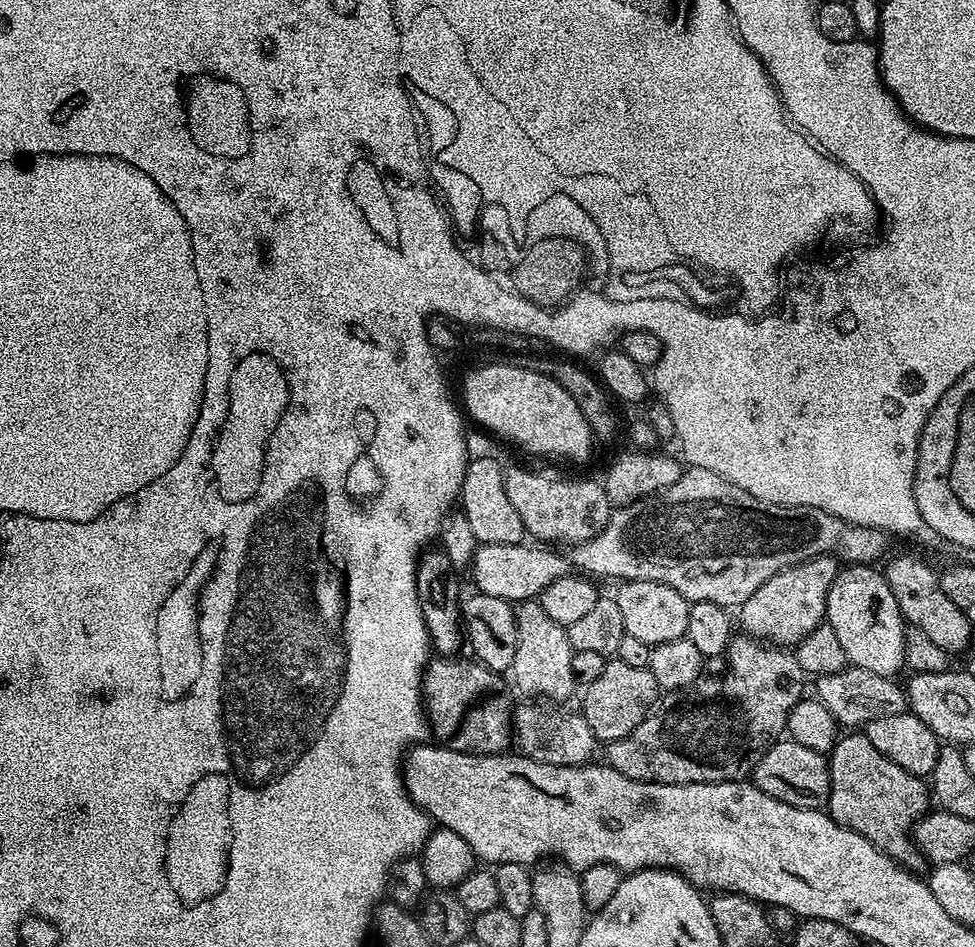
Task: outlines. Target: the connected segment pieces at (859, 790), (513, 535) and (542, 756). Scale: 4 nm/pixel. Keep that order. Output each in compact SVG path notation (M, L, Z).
M863 731L841 735L828 756L830 798L826 811L835 824L862 834L880 852L909 869L922 864L920 849L913 836L914 826L930 808L930 788L921 777L910 774L898 762L890 762Z
M480 456L469 459L466 474L462 478L459 507L464 513L466 522L470 522L470 530L474 530L474 538L480 544L523 544L526 533L522 526L522 518L518 518L518 510L506 498L504 485L505 469L492 456Z
M540 702L517 703L514 708L514 744L523 755L532 760L541 760L547 764L586 764L593 759L592 751L598 747L596 735L586 718L579 711L563 712L560 706L545 706Z

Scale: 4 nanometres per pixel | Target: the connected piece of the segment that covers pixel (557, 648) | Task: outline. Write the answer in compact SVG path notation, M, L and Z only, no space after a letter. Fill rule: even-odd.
M539 599L534 600L521 600L519 603L515 605L515 614L516 614L516 626L517 626L517 644L516 644L516 653L514 654L514 658L511 663L510 669L510 680L512 676L512 680L517 684L518 687L521 688L522 691L525 692L525 697L528 698L539 698L544 702L564 702L560 700L564 700L568 695L572 692L572 687L577 687L578 681L576 675L574 674L574 670L572 669L572 647L570 646L570 642L568 641L568 633L561 624L558 622L554 622L554 618L550 618L550 614L546 614L546 610L542 610L542 606L540 605Z

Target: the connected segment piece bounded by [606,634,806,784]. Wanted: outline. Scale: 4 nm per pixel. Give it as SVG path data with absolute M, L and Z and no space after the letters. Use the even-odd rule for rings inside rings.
M747 634L733 635L732 641L728 643L726 670L719 674L705 675L703 678L697 680L691 688L669 691L667 693L668 700L670 703L676 705L673 708L657 707L648 713L647 718L635 730L630 734L626 734L626 738L611 741L607 745L608 757L606 757L606 763L608 767L626 774L626 778L649 780L655 784L717 784L718 782L726 782L727 780L742 780L751 777L752 772L762 758L762 754L766 754L766 750L770 750L770 746L785 735L790 710L805 695L804 680L806 681L806 673L802 670L802 666L798 666L798 658L795 651L789 650L784 646L773 646L767 642L761 642L759 639Z

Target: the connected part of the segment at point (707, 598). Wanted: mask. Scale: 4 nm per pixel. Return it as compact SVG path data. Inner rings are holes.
M689 467L681 471L678 482L660 489L655 496L643 496L641 500L613 507L606 526L602 526L594 538L571 545L566 555L575 569L593 577L617 576L620 582L662 582L678 590L678 594L690 602L714 602L732 610L744 604L758 586L774 578L774 574L783 568L812 560L815 556L835 556L845 565L875 565L875 560L888 548L884 535L885 529L847 524L834 514L826 514L826 510L762 502L710 470Z

